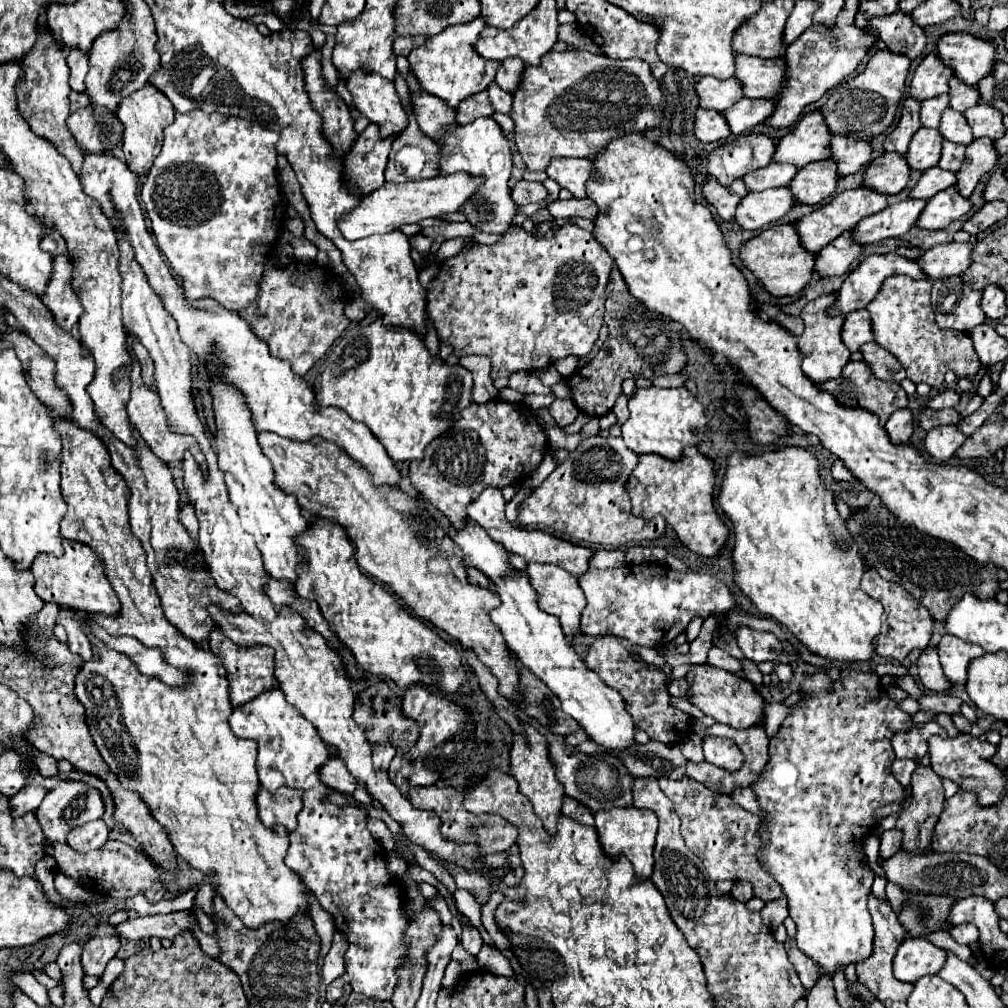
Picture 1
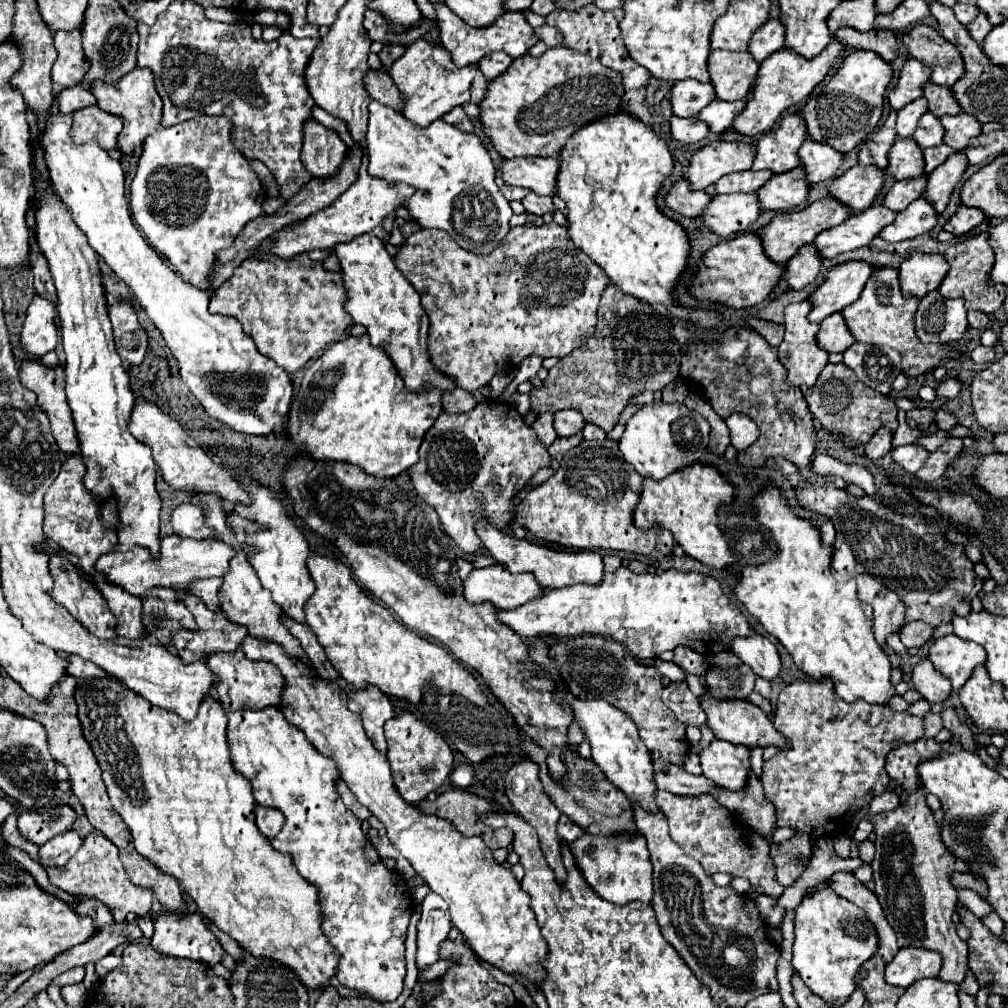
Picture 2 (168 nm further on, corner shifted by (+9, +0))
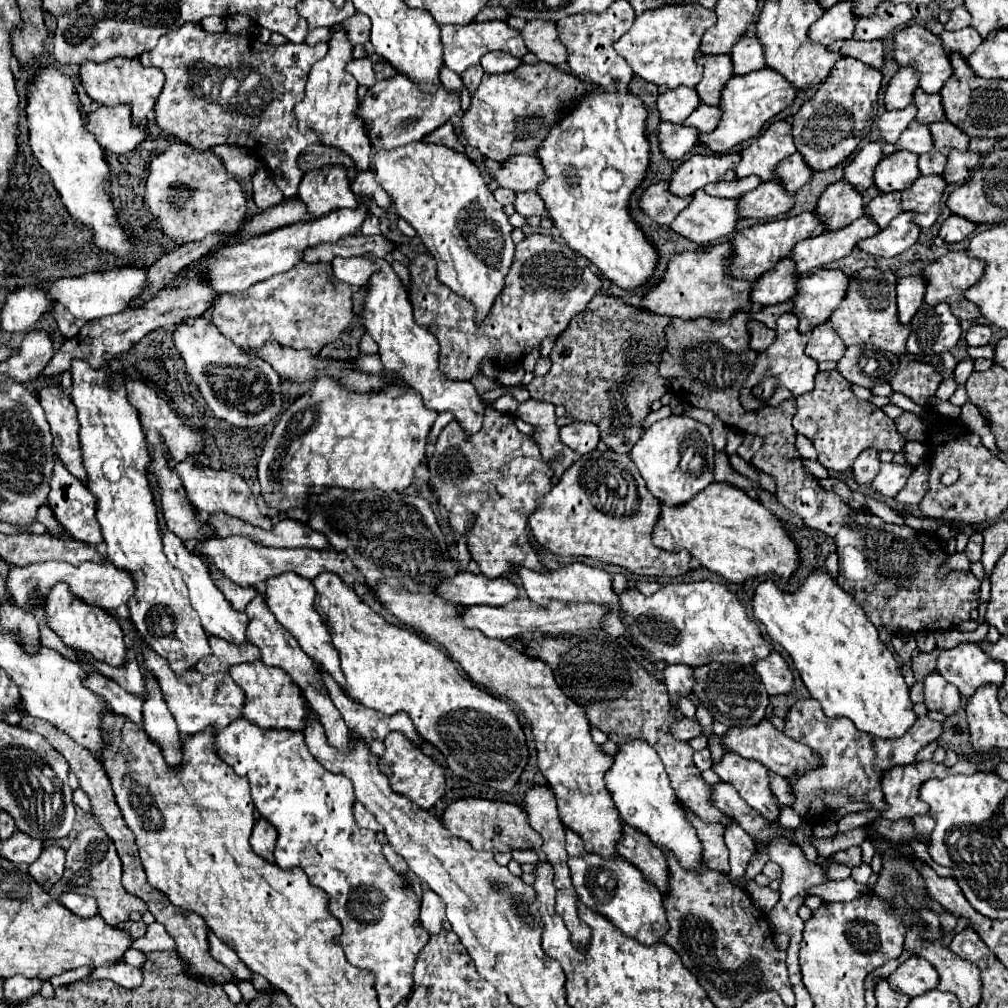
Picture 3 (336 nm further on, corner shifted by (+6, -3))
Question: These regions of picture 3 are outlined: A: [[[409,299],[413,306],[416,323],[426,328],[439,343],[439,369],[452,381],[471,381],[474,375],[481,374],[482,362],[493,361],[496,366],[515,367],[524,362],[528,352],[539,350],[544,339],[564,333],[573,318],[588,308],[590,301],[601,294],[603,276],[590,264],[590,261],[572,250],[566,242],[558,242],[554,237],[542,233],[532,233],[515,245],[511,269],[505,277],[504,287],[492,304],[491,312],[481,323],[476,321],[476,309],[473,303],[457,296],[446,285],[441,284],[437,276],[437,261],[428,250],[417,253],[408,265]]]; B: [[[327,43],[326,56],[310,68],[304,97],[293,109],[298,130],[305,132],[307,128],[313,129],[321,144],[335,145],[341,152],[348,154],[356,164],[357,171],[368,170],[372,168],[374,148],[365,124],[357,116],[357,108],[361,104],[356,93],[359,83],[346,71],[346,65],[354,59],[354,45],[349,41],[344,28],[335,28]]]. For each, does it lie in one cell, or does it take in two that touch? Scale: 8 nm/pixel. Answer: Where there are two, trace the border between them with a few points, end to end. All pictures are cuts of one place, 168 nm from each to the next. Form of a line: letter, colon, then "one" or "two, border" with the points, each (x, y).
A: one
B: one

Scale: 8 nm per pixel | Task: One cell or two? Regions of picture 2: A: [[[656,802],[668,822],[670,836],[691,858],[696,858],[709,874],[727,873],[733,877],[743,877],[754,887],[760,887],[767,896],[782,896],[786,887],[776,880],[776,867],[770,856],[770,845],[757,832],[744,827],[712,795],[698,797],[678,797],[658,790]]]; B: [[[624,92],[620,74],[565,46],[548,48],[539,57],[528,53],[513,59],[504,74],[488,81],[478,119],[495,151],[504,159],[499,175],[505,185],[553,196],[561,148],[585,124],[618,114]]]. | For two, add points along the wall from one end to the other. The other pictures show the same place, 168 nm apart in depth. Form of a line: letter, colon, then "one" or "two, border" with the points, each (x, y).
A: one
B: two, border (557, 157), (520, 156), (504, 159)

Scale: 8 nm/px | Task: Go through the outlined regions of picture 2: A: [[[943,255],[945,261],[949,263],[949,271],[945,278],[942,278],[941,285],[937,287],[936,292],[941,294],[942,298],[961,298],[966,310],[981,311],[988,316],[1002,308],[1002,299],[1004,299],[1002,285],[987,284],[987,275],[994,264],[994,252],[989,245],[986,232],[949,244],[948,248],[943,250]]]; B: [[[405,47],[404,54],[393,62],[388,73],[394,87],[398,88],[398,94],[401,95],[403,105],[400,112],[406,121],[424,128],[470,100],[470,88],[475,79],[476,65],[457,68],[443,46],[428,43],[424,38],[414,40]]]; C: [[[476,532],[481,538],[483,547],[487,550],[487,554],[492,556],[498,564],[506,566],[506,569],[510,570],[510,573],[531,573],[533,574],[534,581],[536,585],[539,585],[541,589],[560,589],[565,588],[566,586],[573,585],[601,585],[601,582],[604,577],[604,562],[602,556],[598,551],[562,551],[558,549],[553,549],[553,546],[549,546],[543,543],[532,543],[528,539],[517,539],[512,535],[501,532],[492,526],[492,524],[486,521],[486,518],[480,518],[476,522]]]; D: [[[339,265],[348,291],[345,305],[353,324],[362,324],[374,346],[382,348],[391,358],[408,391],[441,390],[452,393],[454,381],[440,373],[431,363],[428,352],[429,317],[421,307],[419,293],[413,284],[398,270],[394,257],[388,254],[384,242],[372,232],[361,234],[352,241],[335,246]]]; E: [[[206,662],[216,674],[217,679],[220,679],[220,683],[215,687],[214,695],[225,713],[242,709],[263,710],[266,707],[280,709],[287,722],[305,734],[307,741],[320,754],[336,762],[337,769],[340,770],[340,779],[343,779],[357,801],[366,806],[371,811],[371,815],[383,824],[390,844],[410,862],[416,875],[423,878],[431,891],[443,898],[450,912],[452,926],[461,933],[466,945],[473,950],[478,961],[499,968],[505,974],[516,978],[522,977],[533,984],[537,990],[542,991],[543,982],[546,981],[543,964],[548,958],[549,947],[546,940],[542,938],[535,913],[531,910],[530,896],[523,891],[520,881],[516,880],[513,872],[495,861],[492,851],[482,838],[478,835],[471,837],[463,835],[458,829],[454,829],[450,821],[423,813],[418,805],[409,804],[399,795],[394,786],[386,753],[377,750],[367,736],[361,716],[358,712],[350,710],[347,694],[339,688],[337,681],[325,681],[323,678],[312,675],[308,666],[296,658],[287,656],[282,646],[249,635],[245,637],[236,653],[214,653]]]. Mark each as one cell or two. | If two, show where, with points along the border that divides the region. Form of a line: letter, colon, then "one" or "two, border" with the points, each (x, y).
A: one
B: one
C: one
D: one
E: two, border (240, 648), (250, 659), (270, 661), (279, 670), (284, 679), (281, 709)

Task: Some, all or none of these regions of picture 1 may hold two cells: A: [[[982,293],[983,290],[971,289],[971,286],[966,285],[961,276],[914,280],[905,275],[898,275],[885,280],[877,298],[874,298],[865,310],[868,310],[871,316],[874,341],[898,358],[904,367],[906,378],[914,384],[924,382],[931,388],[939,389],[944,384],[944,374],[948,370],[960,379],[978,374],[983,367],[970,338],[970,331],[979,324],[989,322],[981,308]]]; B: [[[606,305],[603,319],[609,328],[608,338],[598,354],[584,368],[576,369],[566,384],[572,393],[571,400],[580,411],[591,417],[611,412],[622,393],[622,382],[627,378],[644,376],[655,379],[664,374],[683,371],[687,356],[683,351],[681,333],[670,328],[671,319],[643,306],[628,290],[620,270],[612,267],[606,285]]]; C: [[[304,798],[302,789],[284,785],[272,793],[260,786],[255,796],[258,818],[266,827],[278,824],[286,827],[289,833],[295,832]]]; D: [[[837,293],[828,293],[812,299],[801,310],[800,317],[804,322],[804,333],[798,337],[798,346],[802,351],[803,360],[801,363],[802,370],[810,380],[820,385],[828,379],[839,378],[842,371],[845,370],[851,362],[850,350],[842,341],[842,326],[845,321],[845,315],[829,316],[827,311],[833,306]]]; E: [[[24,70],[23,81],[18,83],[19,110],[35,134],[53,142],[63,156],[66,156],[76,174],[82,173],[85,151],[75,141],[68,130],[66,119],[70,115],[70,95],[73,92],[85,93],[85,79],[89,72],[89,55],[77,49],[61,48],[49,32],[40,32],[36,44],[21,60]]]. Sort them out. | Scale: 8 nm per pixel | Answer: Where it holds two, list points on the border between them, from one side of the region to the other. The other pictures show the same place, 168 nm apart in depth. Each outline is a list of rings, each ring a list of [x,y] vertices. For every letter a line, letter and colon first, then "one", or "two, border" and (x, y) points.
A: two, border (934, 279), (930, 291), (930, 302), (935, 321), (941, 327), (960, 329), (969, 333)
B: one
C: one
D: one
E: two, border (66, 50), (68, 84), (72, 90)

